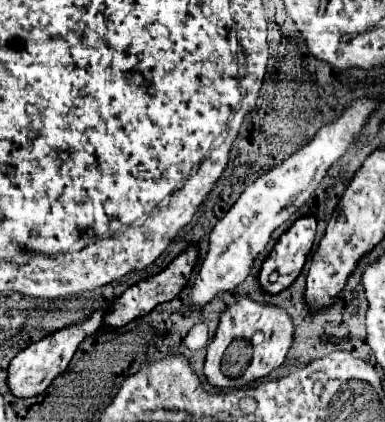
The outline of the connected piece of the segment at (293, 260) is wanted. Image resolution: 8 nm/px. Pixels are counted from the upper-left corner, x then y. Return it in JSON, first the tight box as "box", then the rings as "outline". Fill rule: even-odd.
{"box":[260,214,316,294],"outline":[[[312,214],[298,218],[274,244],[272,252],[262,264],[260,270],[260,286],[270,292],[278,294],[280,290],[288,288],[304,268],[304,262],[310,254],[316,234],[316,218]],[[278,274],[276,282],[270,282],[268,276]]]}

